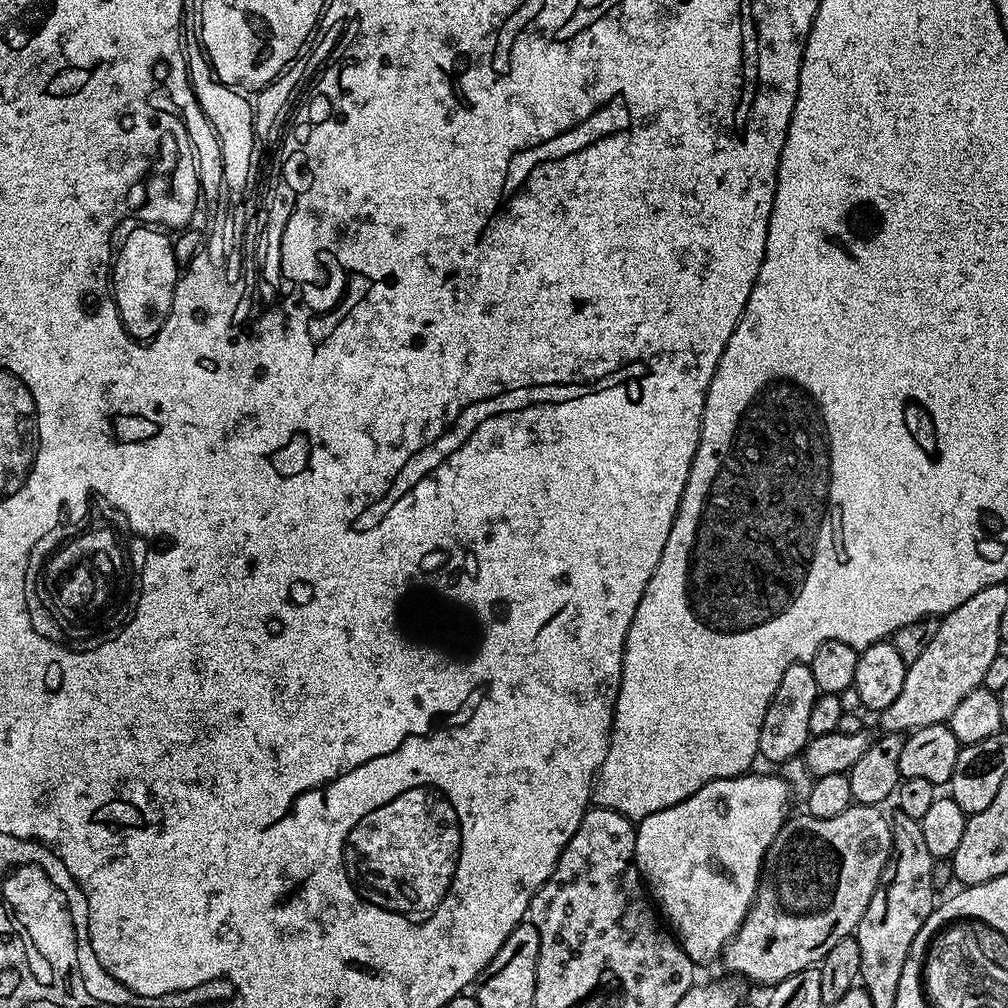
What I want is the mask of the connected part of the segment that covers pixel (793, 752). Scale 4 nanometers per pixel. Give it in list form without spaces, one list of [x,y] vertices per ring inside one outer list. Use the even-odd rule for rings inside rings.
[[[809,663],[790,666],[786,674],[782,674],[782,682],[778,682],[778,690],[774,690],[766,718],[762,718],[762,734],[758,734],[761,757],[765,756],[774,766],[780,766],[803,753],[810,739],[810,713],[819,695],[821,692],[814,682]]]

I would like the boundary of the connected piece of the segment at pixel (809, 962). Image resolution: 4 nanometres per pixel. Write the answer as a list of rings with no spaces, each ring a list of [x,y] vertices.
[[[853,803],[852,807],[842,810],[842,814],[834,814],[834,818],[823,820],[822,818],[801,814],[801,816],[793,815],[785,820],[780,828],[780,833],[774,838],[774,842],[768,847],[767,854],[764,855],[764,869],[760,877],[760,885],[756,888],[756,898],[752,909],[748,911],[742,926],[736,931],[735,936],[729,940],[722,953],[722,961],[724,960],[725,966],[732,971],[729,973],[733,977],[745,978],[744,976],[749,976],[756,984],[775,986],[802,970],[819,965],[820,961],[826,958],[826,954],[830,954],[830,949],[835,944],[842,942],[842,938],[855,933],[862,914],[866,914],[866,906],[870,906],[870,898],[878,886],[880,875],[888,864],[888,858],[892,850],[892,825],[889,817],[887,815],[884,817],[880,811],[879,807],[870,804]]]

